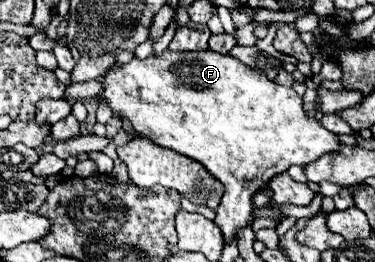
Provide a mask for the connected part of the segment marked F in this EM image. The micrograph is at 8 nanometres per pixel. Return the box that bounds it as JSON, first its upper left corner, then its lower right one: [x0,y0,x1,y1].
[98,50,340,244]

